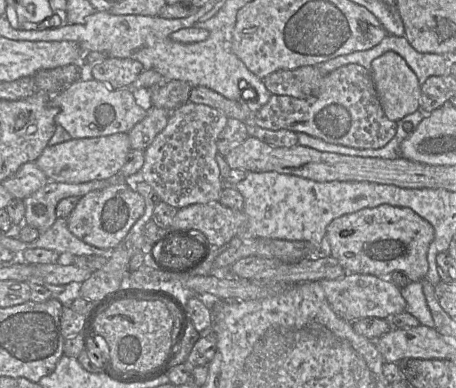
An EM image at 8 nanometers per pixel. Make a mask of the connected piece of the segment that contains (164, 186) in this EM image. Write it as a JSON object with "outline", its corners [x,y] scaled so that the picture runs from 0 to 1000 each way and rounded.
{"outline":[[[412,263],[373,291],[364,327],[316,392],[305,461],[325,472],[353,518],[388,539],[478,521],[491,485],[474,418],[476,361],[500,302],[454,271]]]}

